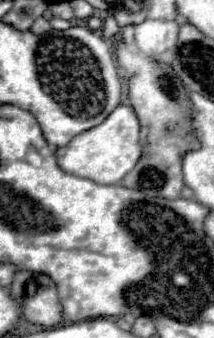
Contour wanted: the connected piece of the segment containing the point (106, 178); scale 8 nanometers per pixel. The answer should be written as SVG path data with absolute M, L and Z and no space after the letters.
M119 105L101 125L79 133L71 139L69 145L57 149L57 161L61 169L73 173L77 177L87 177L101 185L119 183L141 159L141 143L139 143L139 119L129 105Z

